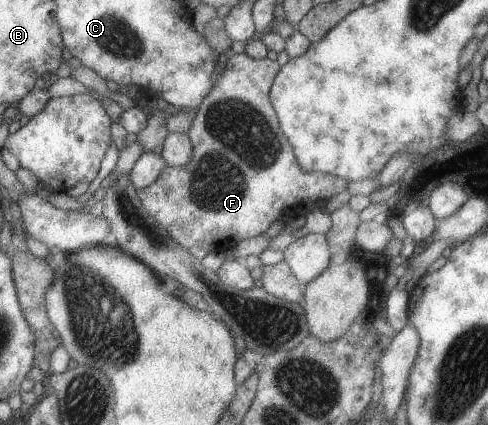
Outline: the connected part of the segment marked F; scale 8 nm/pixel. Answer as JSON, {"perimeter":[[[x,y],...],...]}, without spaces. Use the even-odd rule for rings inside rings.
{"perimeter":[[[246,52],[231,53],[212,91],[198,106],[192,120],[188,135],[194,155],[189,164],[182,167],[166,166],[157,181],[137,190],[139,200],[152,218],[198,259],[205,258],[210,252],[231,249],[242,240],[265,234],[270,224],[283,216],[289,221],[293,217],[307,215],[316,208],[324,209],[329,199],[345,190],[349,183],[329,173],[305,172],[297,164],[270,97],[274,78],[280,68],[277,60],[268,57],[254,59]]]}

